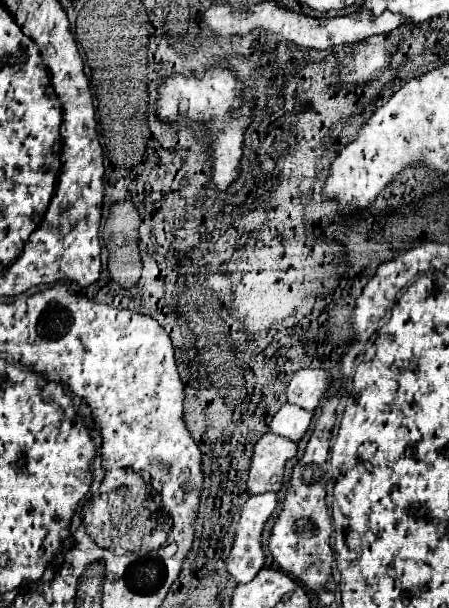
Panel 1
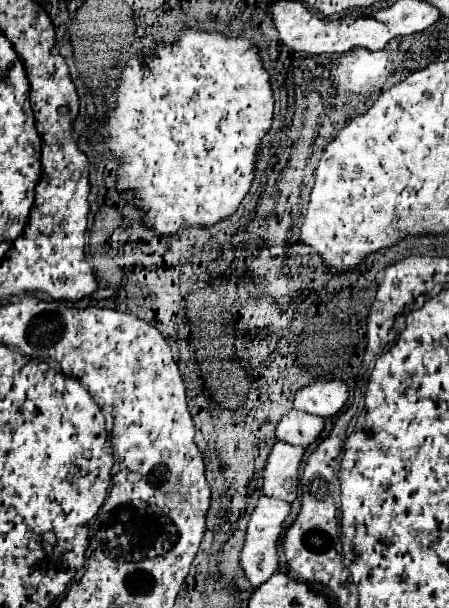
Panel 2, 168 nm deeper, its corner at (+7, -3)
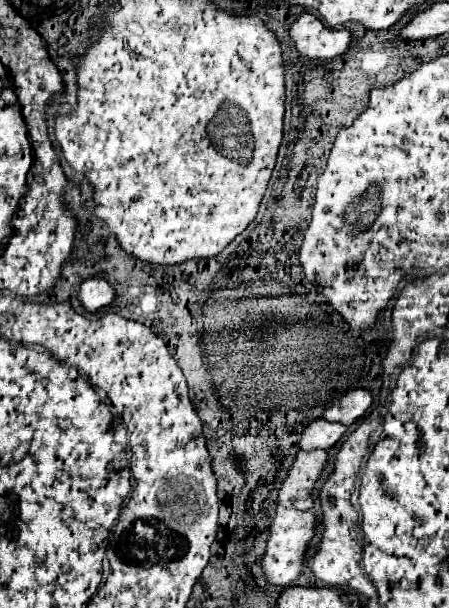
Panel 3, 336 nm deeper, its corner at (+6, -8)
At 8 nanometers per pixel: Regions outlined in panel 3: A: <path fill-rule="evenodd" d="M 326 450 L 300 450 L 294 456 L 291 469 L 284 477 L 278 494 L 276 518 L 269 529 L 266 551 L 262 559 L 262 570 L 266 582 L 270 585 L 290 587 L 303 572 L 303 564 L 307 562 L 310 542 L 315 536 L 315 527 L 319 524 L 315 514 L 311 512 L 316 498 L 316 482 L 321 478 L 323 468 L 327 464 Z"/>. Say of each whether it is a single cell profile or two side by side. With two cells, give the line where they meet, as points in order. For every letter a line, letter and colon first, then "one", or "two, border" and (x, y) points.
A: two, border (278, 505), (294, 508), (310, 511)

